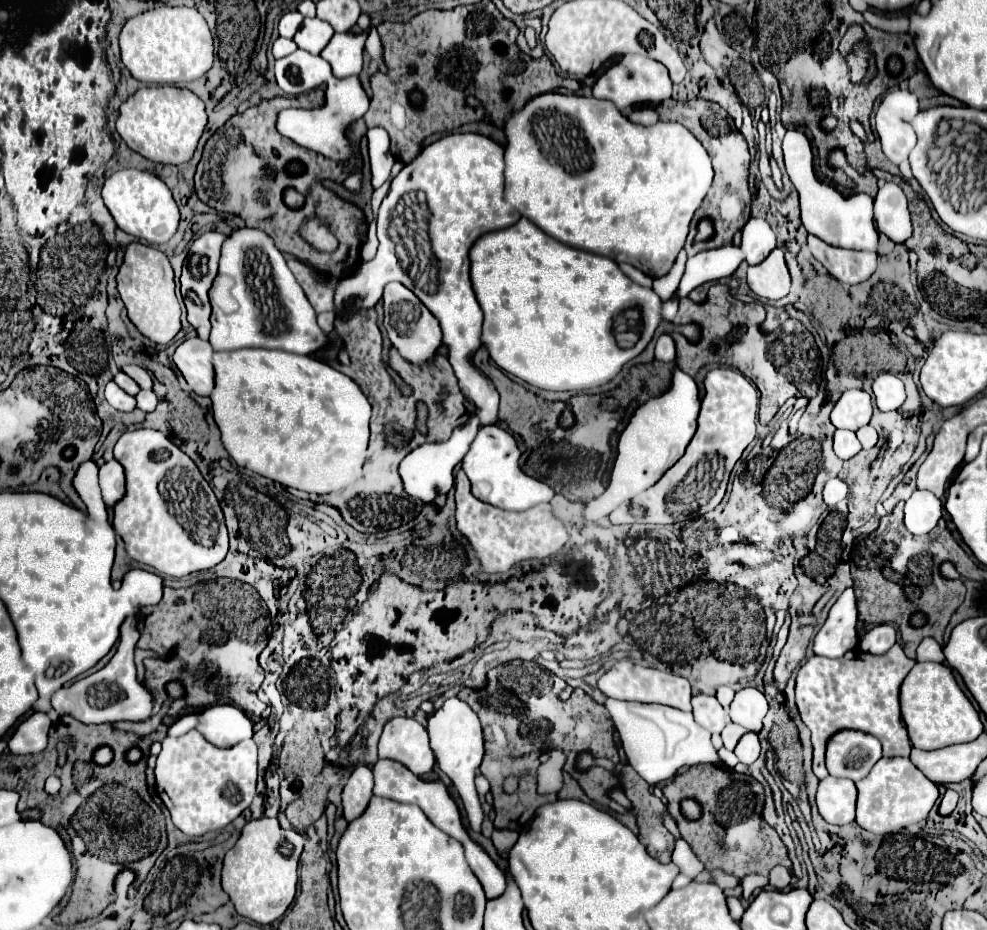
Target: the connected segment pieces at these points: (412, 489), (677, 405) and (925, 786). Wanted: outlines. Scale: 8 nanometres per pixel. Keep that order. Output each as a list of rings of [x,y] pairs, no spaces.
[[[473,416],[465,426],[459,426],[453,430],[453,436],[447,442],[441,444],[423,444],[419,448],[415,448],[413,452],[409,452],[401,466],[399,466],[399,474],[405,486],[405,492],[411,494],[413,498],[419,498],[421,502],[431,502],[437,494],[447,494],[453,486],[453,470],[455,466],[463,460],[463,456],[469,452],[471,440],[475,440],[479,430],[479,420]]]
[[[675,368],[671,388],[665,394],[641,404],[631,416],[625,430],[621,432],[617,444],[617,458],[611,472],[611,482],[599,498],[587,504],[585,516],[589,520],[599,520],[609,512],[613,512],[615,506],[619,506],[621,502],[631,500],[639,492],[651,488],[685,454],[685,448],[697,430],[699,408],[701,408],[701,398],[695,380],[685,372],[681,372],[679,368]]]
[[[881,758],[869,776],[857,782],[857,824],[875,834],[899,832],[927,818],[939,798],[937,786],[909,758]]]

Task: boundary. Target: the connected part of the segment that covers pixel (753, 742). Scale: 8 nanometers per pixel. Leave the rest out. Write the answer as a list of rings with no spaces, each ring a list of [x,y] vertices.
[[[747,734],[739,740],[737,748],[735,748],[735,754],[739,758],[741,764],[753,764],[757,758],[759,758],[759,752],[761,752],[761,746],[759,746],[759,738],[757,734]]]

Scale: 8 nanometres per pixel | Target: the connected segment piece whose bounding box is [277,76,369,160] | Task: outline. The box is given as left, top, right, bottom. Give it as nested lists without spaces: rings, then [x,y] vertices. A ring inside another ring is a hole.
[[[349,76],[347,80],[331,78],[327,82],[325,96],[327,96],[327,102],[323,108],[313,108],[313,110],[291,108],[291,110],[279,112],[277,128],[289,140],[293,140],[309,150],[315,150],[319,154],[325,154],[331,160],[349,160],[353,156],[353,150],[345,138],[345,128],[349,122],[365,116],[365,112],[369,110],[369,98],[367,98],[365,90],[361,88],[361,82],[357,76]]]

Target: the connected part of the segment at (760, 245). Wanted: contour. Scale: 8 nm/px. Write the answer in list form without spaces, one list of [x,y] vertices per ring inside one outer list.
[[[751,218],[743,226],[741,250],[749,264],[761,264],[777,246],[777,236],[763,218]]]

